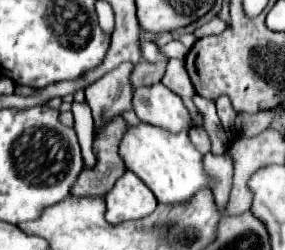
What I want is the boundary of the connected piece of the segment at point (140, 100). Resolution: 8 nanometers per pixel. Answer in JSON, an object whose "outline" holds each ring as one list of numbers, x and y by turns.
{"outline":[[162,82,152,86,138,86,132,96,132,108,136,116,152,126,162,126,170,132,190,128,190,112,182,98,168,90]]}

